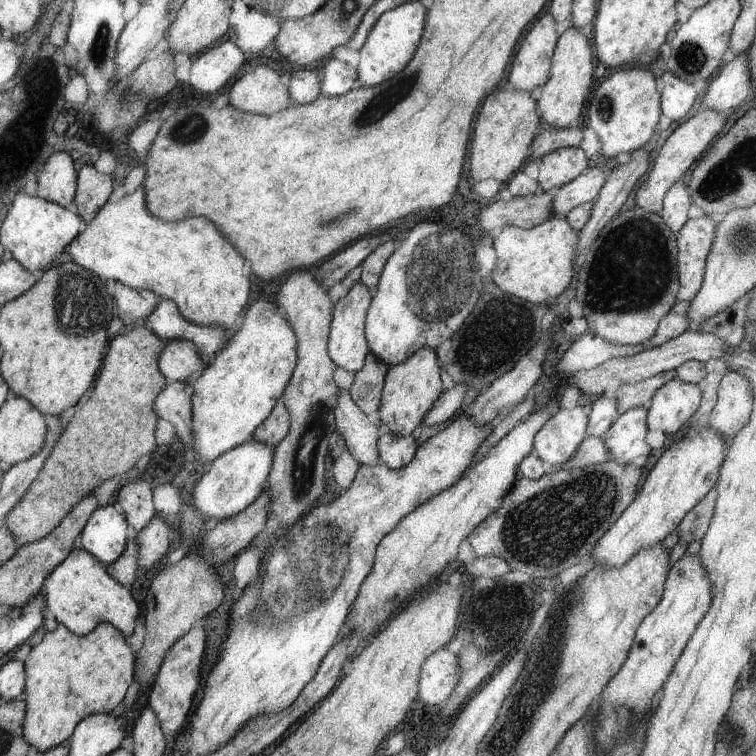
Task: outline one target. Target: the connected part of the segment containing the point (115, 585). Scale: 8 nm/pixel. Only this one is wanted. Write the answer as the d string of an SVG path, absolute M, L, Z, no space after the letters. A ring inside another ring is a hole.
M78 545L45 580L42 595L46 596L48 609L54 613L56 620L80 636L90 634L100 623L113 624L128 636L132 634L140 614L140 606L121 581L117 581L93 553Z

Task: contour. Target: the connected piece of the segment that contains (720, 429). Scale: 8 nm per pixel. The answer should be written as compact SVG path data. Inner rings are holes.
M728 371L717 390L717 403L708 416L710 429L729 443L748 424L753 409L749 380L738 371Z

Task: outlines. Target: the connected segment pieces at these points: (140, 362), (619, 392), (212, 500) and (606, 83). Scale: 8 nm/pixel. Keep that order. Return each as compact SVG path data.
M136 327L110 341L105 362L94 381L89 397L71 418L68 428L64 430L58 442L55 442L33 485L8 513L6 526L13 533L18 546L44 539L82 499L93 494L92 490L96 486L118 474L128 472L142 456L148 456L156 450L154 430L157 430L159 419L156 398L163 392L168 382L160 369L161 352L165 348L166 342L146 327Z
M671 370L655 374L654 376L633 385L628 383L620 385L616 390L616 396L614 398L617 402L618 414L622 414L628 409L643 407L644 404L648 404L656 390L665 382L674 378L676 378L675 370Z
M279 400L274 405L270 416L254 430L252 438L212 461L210 470L203 475L200 482L196 484L196 490L194 490L194 506L196 506L196 510L200 512L200 515L203 516L209 525L229 519L231 516L237 515L240 511L244 511L246 507L249 507L254 500L263 494L268 485L270 471L273 470L273 460L274 455L276 455L275 446L289 433L290 425L291 418L289 417L289 410L282 400Z
M627 68L602 79L590 97L585 124L592 127L601 142L601 152L611 163L620 152L642 148L654 134L660 118L660 93L650 70Z

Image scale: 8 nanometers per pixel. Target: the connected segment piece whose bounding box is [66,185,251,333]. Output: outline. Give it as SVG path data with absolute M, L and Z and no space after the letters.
M143 185L137 188L132 194L124 196L120 201L113 202L108 201L97 213L96 216L88 223L86 230L81 232L72 243L69 244L67 250L72 254L74 262L81 265L82 268L89 269L91 273L101 277L103 281L108 279L121 282L127 287L132 287L138 290L146 289L157 294L161 299L170 299L177 303L177 307L180 309L180 313L186 320L192 321L197 325L206 325L207 327L222 327L226 332L234 330L234 324L236 324L236 318L240 316L240 312L244 314L244 310L247 310L248 302L251 302L250 298L250 282L242 270L242 256L234 250L232 244L226 242L226 238L222 238L219 230L216 230L213 222L210 222L207 218L194 218L190 217L181 221L166 222L155 217L148 209L145 201L145 190Z

